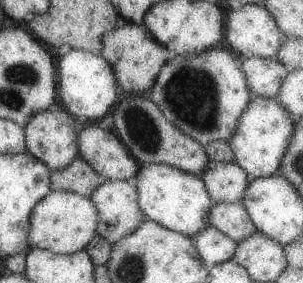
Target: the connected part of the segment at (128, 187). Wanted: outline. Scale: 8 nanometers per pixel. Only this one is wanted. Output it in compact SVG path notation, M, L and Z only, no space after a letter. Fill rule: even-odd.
M104 180L90 200L99 215L96 233L111 244L131 235L147 219L139 209L133 181Z

